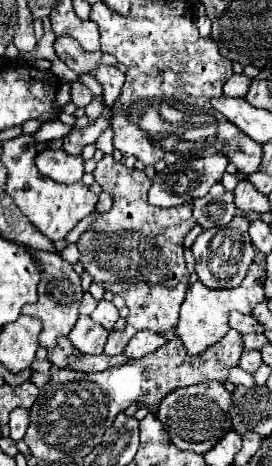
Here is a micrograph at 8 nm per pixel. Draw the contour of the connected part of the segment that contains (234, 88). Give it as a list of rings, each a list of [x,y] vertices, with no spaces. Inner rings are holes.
[[[233,73],[227,79],[227,83],[223,85],[223,95],[225,97],[245,97],[249,85],[251,85],[251,79],[247,75],[243,75],[243,73],[241,75],[235,75]]]

